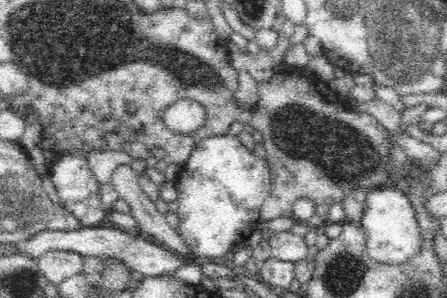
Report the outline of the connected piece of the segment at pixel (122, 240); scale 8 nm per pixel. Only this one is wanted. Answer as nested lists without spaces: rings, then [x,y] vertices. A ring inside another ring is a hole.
[[[109,225],[81,227],[78,230],[70,230],[70,232],[60,231],[42,231],[30,237],[20,246],[22,254],[29,256],[35,261],[42,258],[48,250],[65,250],[66,252],[75,252],[82,256],[98,257],[102,260],[112,257],[122,261],[126,267],[130,267],[132,271],[137,271],[146,277],[164,277],[165,275],[176,272],[178,268],[191,263],[190,260],[180,257],[180,255],[168,251],[164,247],[154,245],[150,241],[138,236],[132,231],[122,228],[112,227]]]

